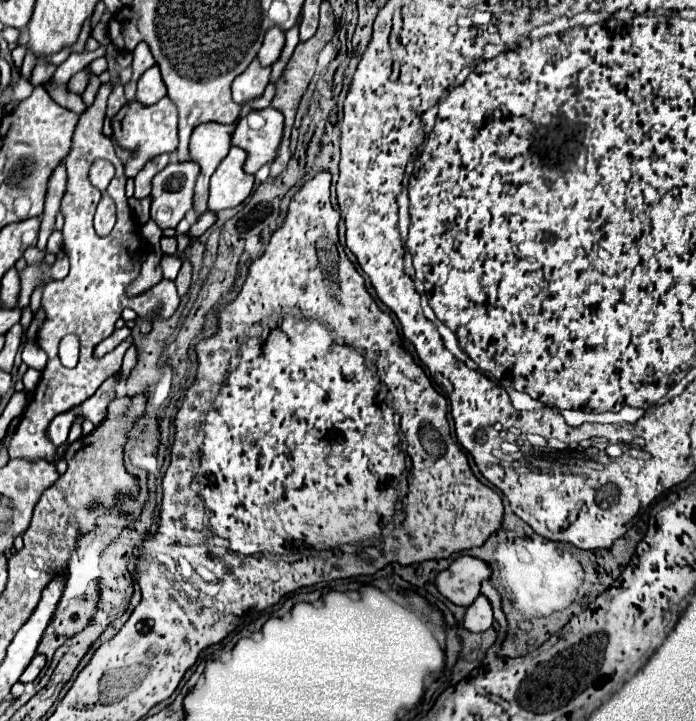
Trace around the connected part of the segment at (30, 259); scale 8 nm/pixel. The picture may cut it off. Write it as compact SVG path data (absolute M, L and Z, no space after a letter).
M30 247L24 252L23 257L28 264L40 266L45 255L46 251L39 250L37 247Z

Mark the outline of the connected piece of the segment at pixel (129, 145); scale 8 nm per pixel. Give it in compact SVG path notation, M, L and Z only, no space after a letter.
M162 98L158 104L152 104L150 108L142 108L140 104L128 102L112 118L112 138L120 148L132 150L134 156L124 164L124 172L126 178L134 178L148 160L152 160L158 154L170 154L178 148L178 112L168 98Z

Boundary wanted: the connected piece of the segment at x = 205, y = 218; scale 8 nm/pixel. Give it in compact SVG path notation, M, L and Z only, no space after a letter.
M204 212L204 214L200 214L198 220L190 226L188 236L190 236L190 238L198 238L198 236L202 236L214 222L216 222L216 216L214 216L212 212Z

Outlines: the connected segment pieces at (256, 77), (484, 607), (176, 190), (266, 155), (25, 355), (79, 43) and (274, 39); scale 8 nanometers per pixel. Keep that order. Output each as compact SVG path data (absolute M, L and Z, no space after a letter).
M258 58L250 62L250 66L234 80L232 98L236 104L246 104L254 96L260 96L270 82L270 68L262 68Z
M480 594L474 604L468 606L466 616L464 616L464 628L468 632L484 632L492 626L492 606L490 602Z
M170 162L152 180L150 216L162 228L176 228L184 214L192 208L198 164Z
M266 108L258 112L266 124L258 130L252 130L246 122L246 118L240 118L234 134L232 134L232 144L242 148L248 158L244 164L244 170L248 174L254 174L260 166L268 164L274 160L278 144L282 140L282 128L284 128L284 116L274 110Z
M30 338L26 342L26 346L22 350L22 362L26 362L26 366L30 366L30 368L34 368L38 372L44 370L46 362L48 362L48 356L36 346L36 340L34 338Z
M90 18L84 22L84 26L82 26L82 32L80 32L78 40L76 40L76 43L69 48L69 51L84 52L84 44L86 44L88 36L90 36Z
M280 26L268 28L268 32L264 36L264 44L262 44L260 52L258 52L260 62L266 64L266 66L272 66L280 58L284 42L286 42L286 38L284 38L284 30Z

